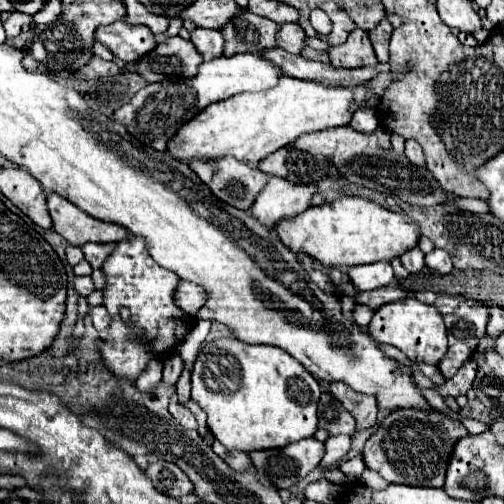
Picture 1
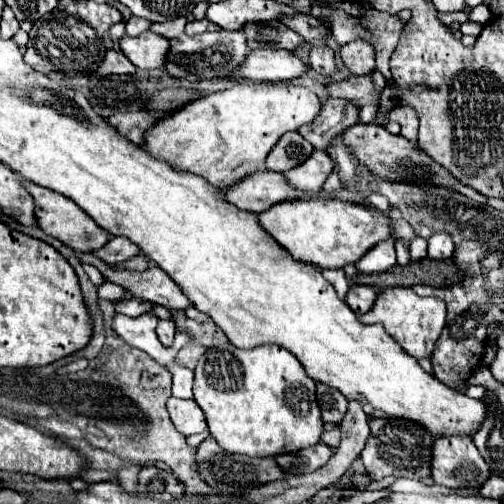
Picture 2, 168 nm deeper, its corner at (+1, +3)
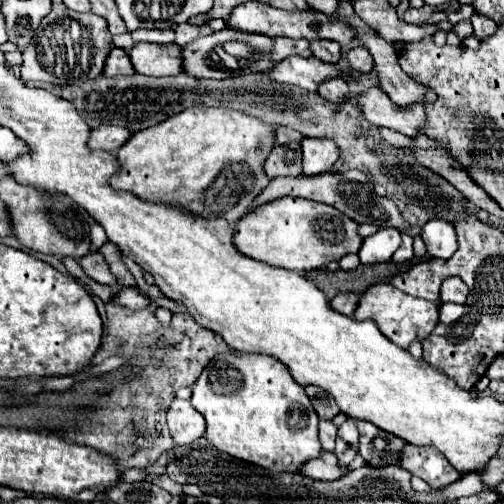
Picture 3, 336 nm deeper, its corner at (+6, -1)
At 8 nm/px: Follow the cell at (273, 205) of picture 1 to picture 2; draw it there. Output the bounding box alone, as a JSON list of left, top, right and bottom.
[283,151,333,197]

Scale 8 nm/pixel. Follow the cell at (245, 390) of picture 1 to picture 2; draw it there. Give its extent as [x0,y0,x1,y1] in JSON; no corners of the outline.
[193,343,323,457]

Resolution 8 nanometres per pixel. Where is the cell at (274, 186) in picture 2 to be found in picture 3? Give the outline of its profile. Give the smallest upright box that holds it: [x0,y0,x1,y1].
[254,169,412,231]

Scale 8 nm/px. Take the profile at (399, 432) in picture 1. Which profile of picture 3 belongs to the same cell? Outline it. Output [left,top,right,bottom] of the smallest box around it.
[356,421,406,465]

